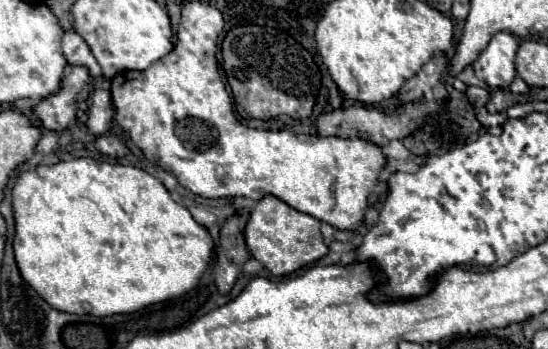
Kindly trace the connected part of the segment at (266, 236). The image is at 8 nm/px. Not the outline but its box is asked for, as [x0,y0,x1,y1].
[246,195,328,277]

